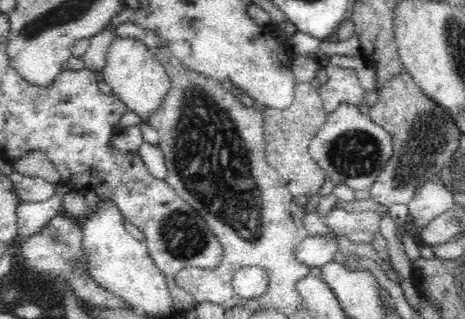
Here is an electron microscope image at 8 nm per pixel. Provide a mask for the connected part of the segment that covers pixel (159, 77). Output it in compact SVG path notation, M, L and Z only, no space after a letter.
M112 39L102 73L108 87L112 89L112 95L116 95L128 107L128 111L136 113L142 123L146 123L152 113L160 109L164 97L172 91L172 79L166 73L162 61L138 39Z

